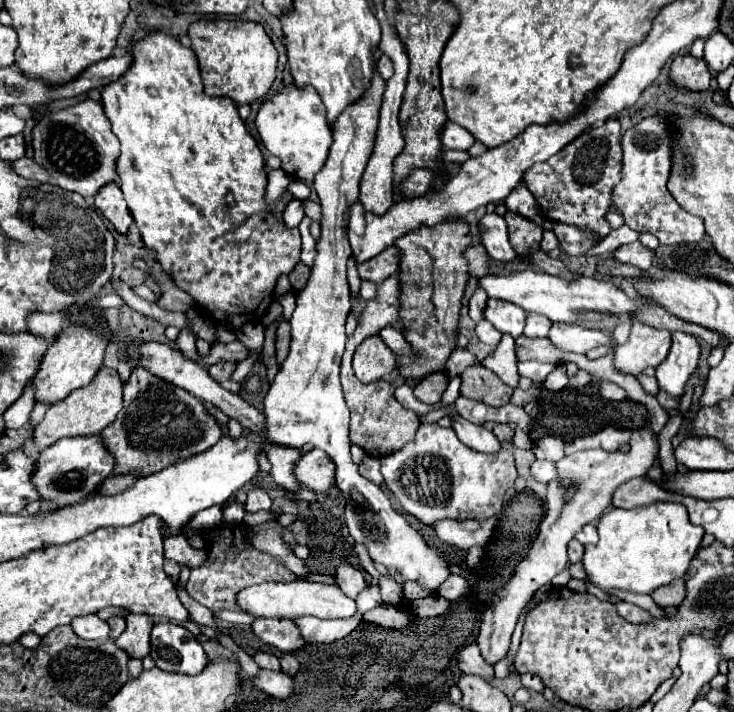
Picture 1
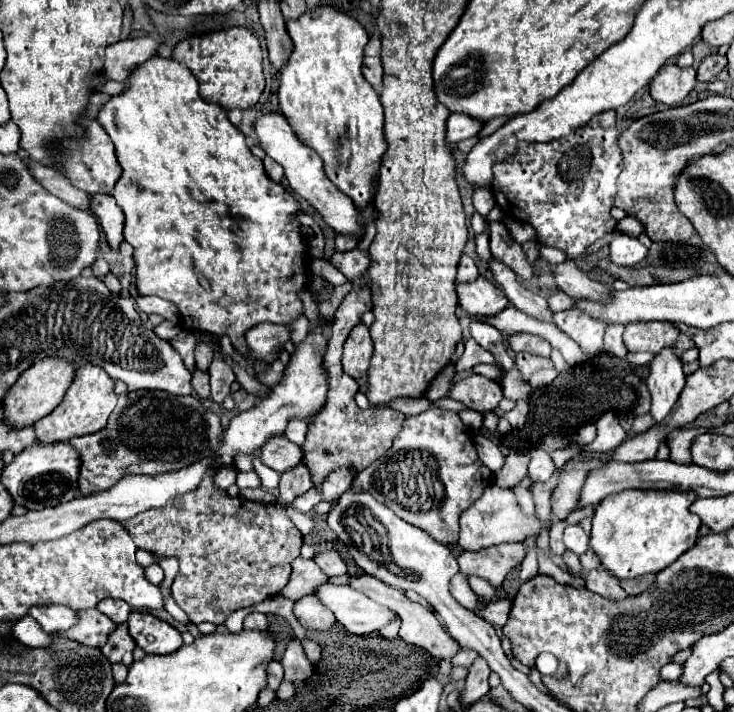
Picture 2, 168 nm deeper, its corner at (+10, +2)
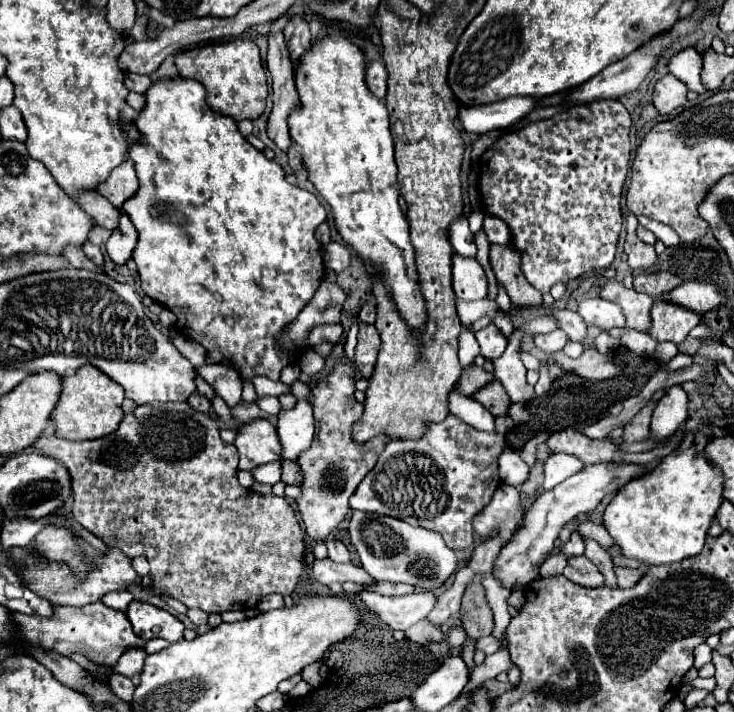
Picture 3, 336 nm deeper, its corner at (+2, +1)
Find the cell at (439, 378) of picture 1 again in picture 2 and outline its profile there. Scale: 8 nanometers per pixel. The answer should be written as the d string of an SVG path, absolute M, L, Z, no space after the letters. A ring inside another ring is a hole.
M446 365L446 367L438 373L438 377L430 383L430 389L426 389L424 397L430 399L430 401L436 401L436 399L446 397L448 391L450 391L450 373L452 373L452 379L454 379L454 375L456 375L456 373L454 373L454 365Z

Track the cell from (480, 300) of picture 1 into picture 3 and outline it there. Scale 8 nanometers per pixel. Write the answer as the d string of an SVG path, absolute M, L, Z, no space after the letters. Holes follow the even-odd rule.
M456 218L456 222L448 228L448 238L452 242L452 248L462 254L462 256L476 256L476 244L474 244L474 236L468 228L468 220L464 218Z

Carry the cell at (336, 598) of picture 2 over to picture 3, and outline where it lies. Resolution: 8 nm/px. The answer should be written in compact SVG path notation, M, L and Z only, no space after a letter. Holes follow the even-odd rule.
M364 590L360 592L360 600L364 602L368 612L376 614L392 630L408 630L430 614L438 598L432 590L406 596L380 596Z

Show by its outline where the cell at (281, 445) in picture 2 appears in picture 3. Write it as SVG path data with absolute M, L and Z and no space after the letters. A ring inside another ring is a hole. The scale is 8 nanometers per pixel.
M258 418L236 430L236 448L240 456L240 470L252 470L260 464L280 460L280 440L276 426L270 420Z

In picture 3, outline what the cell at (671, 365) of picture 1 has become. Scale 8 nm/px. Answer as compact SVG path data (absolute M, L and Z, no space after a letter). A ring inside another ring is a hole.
M672 386L664 392L658 406L652 412L650 440L662 442L676 432L676 428L688 418L688 398L682 386Z

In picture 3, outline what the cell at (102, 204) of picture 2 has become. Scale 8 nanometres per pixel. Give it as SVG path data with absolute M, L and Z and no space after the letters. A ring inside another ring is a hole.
M122 216L120 226L116 230L112 230L110 240L106 242L106 252L116 266L124 266L132 258L132 252L136 248L136 240L138 240L136 228L128 220L128 216Z

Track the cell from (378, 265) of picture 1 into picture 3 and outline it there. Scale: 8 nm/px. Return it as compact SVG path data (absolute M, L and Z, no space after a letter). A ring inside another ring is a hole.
M330 242L322 250L322 258L324 258L326 268L330 268L334 272L342 272L350 264L350 250L344 244Z

